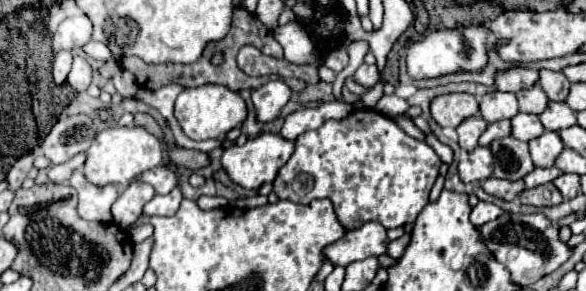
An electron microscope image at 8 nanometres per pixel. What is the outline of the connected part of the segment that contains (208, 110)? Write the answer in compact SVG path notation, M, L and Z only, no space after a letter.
M202 85L202 87L194 87L194 89L184 89L174 105L174 117L180 123L182 131L194 139L194 141L204 141L204 139L218 139L242 125L242 121L246 119L246 103L244 99L236 93L230 91L228 87L222 85Z

